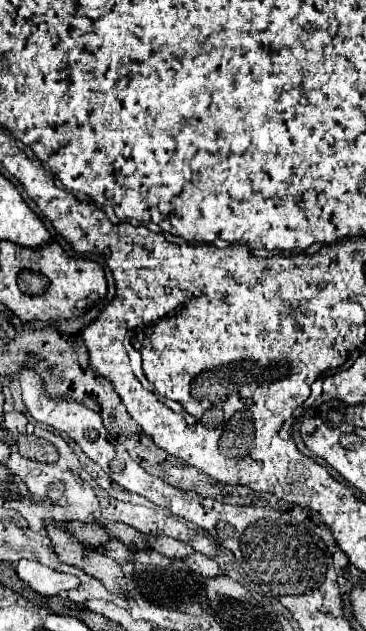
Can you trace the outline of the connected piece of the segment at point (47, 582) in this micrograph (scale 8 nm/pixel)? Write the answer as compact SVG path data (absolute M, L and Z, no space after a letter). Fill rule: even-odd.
M22 559L16 565L16 573L26 585L30 585L34 591L38 591L40 595L46 595L46 597L80 587L80 579L76 575L54 571L46 565L42 565L38 561L30 561L30 559Z

